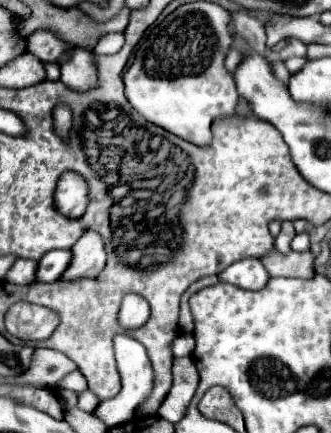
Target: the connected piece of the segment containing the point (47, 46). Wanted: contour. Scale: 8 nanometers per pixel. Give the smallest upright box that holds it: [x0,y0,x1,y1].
[28,30,70,62]

